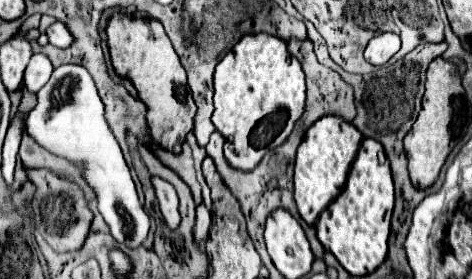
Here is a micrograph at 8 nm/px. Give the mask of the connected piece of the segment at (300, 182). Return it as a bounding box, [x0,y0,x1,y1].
[294,115,362,225]

